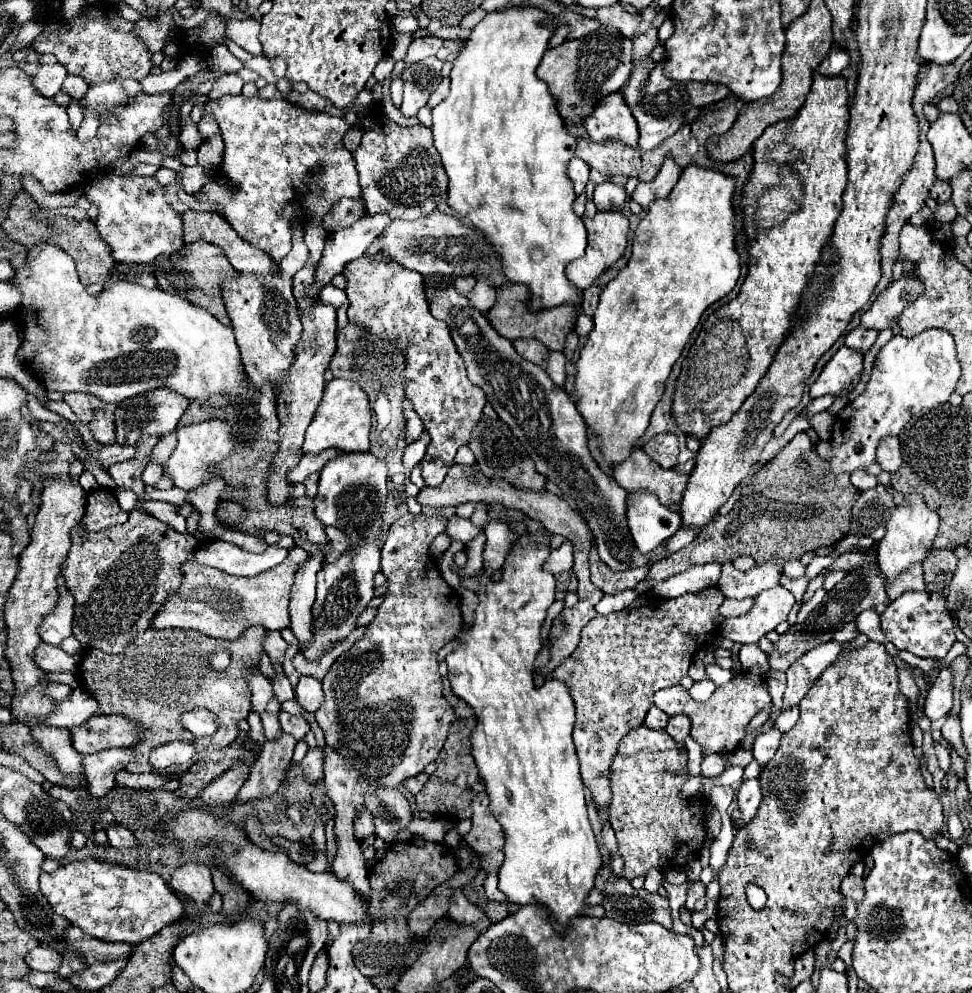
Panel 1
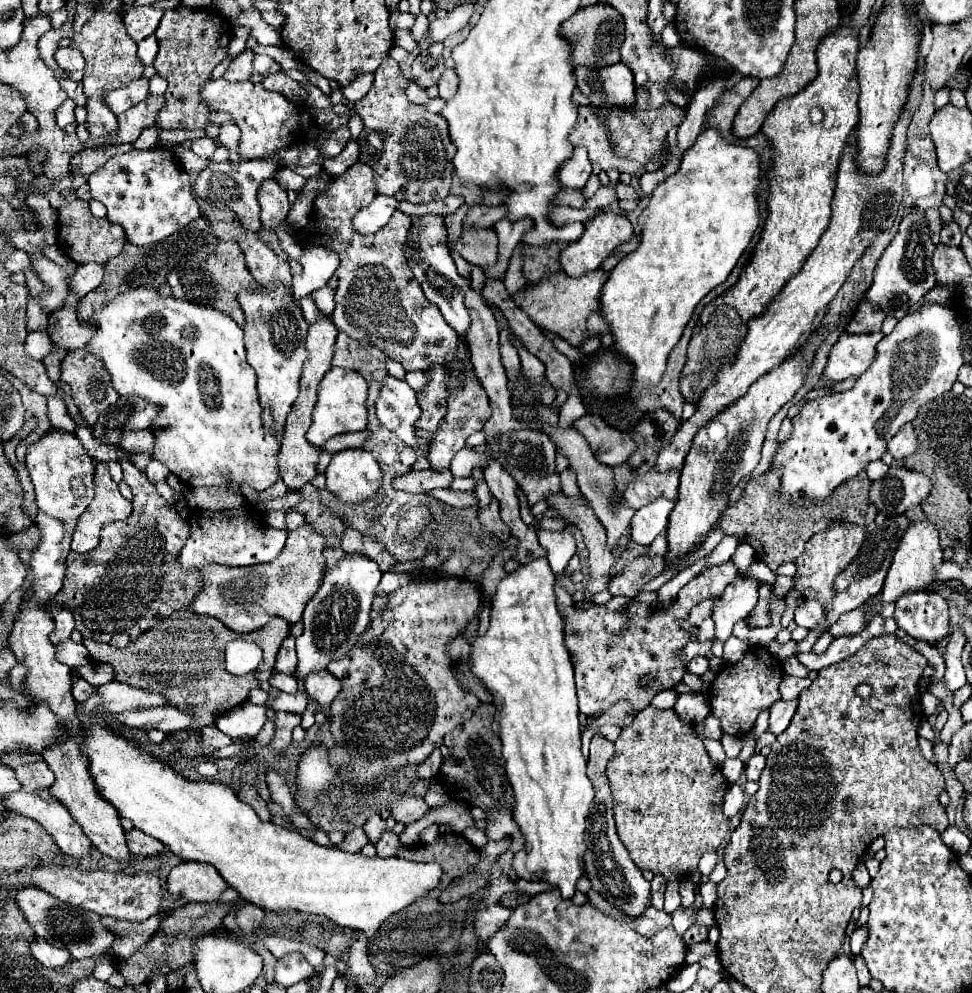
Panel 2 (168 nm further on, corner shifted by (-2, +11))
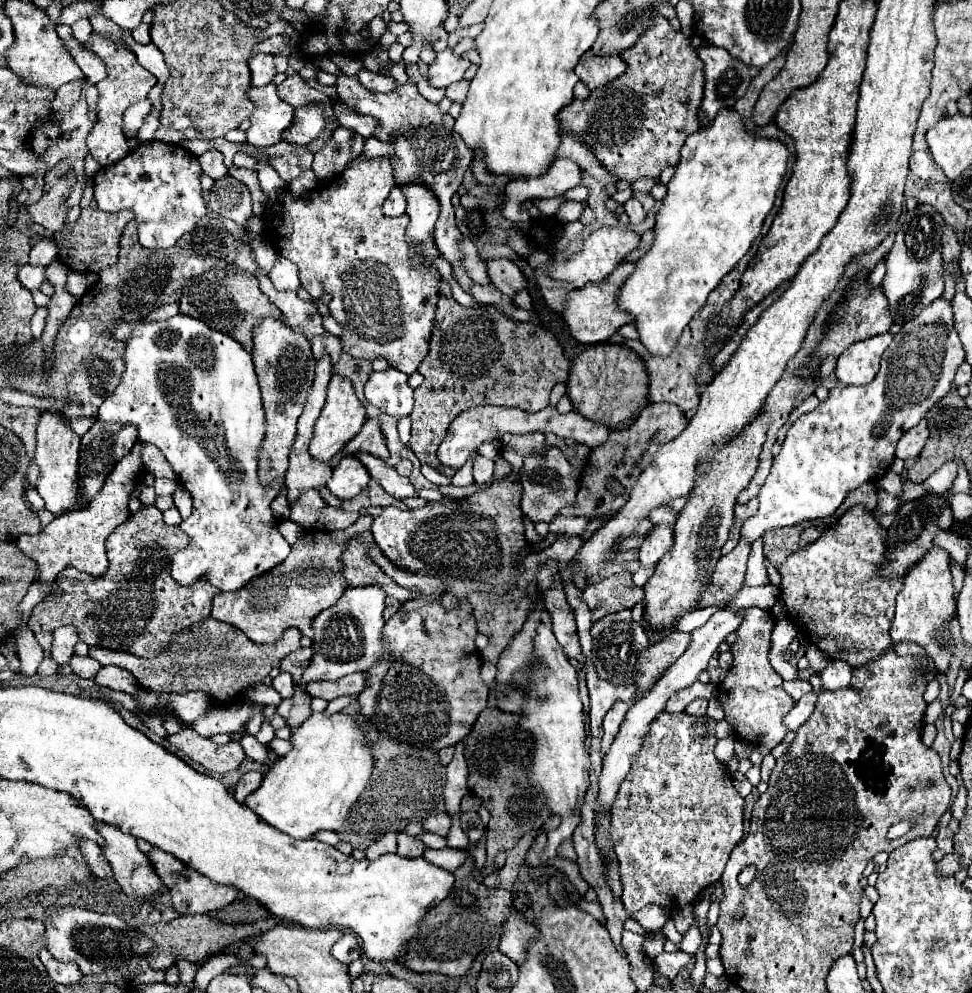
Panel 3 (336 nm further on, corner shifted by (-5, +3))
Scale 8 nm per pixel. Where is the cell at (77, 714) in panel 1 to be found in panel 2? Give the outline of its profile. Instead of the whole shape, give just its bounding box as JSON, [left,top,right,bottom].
[83,682,167,714]

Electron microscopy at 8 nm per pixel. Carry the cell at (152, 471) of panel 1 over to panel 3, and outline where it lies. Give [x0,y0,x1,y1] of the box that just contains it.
[154,478,178,496]

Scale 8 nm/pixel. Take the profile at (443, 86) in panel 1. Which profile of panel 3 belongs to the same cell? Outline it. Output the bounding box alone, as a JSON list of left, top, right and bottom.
[446,80,468,102]

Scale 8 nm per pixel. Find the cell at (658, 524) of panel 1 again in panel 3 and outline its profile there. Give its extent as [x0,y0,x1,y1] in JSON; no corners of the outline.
[640,524,672,566]

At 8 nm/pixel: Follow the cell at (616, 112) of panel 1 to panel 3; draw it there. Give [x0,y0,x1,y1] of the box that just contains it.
[576,52,628,90]

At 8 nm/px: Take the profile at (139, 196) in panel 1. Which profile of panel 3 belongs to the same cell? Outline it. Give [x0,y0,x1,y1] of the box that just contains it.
[94,142,206,248]

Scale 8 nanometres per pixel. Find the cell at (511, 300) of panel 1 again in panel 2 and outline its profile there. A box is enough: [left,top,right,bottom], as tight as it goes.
[513,268,607,348]

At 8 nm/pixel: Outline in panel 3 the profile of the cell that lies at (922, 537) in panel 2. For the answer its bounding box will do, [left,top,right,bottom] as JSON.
[890,546,956,672]

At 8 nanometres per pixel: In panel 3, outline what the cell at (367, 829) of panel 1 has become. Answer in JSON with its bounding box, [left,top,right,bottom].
[366,831,397,860]

